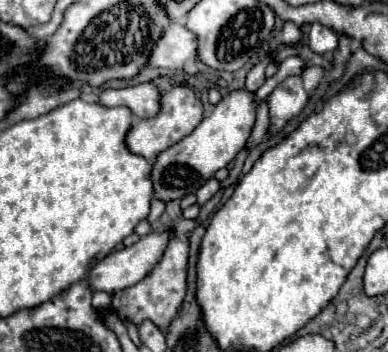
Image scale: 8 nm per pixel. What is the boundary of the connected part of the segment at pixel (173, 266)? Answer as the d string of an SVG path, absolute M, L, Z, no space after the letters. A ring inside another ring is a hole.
M173 237L171 243L167 245L159 265L141 283L113 293L111 307L117 309L117 313L125 321L133 321L135 325L139 325L141 321L151 319L163 331L171 323L171 319L175 317L175 313L177 313L177 309L179 309L179 305L181 305L181 301L185 297L185 289L187 289L187 283L185 283L187 253L189 253L189 243L179 241L177 237Z

